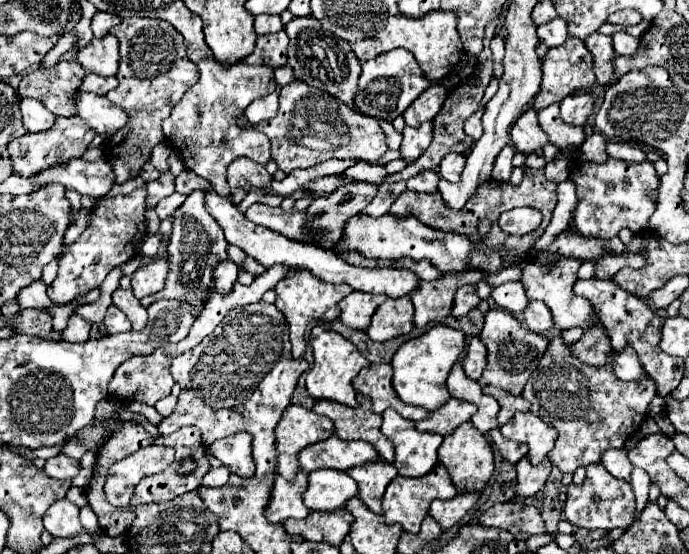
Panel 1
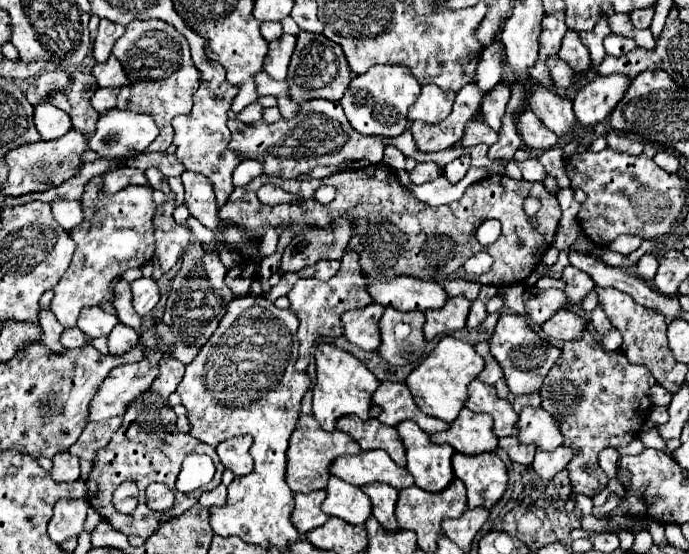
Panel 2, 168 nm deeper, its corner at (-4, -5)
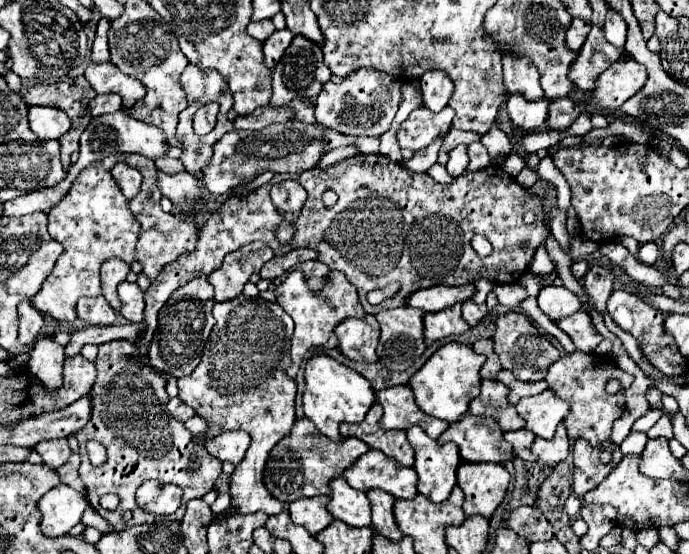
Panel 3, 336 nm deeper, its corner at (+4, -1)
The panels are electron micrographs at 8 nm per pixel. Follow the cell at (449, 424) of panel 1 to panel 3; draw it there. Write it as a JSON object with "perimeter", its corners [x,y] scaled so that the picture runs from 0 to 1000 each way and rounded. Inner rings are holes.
{"perimeter":[[[675,749],[672,760],[655,764],[634,796],[663,800],[669,825],[681,836],[733,836],[747,825],[742,800],[730,792],[727,771],[713,753]]]}

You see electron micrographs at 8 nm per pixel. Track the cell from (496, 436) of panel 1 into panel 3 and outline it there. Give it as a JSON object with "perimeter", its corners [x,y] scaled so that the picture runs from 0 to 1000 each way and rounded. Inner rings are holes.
{"perimeter":[[[768,774],[739,778],[739,782],[733,782],[730,789],[745,803],[750,825],[756,825],[756,829],[762,829],[762,832],[776,832],[776,829],[779,829],[779,825],[771,818],[771,803],[774,803],[774,792],[776,792],[774,778],[768,778]]]}

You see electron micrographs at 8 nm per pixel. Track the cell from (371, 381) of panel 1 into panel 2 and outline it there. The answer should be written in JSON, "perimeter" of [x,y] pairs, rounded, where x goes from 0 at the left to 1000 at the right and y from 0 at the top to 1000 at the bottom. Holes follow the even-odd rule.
{"perimeter":[[[553,688],[541,709],[541,727],[553,735],[553,745],[547,756],[567,771],[588,756],[602,760],[623,785],[634,782],[634,778],[646,778],[652,771],[652,764],[614,749],[614,742],[608,742],[608,735],[602,735],[602,724],[597,720],[597,709],[588,691]]]}

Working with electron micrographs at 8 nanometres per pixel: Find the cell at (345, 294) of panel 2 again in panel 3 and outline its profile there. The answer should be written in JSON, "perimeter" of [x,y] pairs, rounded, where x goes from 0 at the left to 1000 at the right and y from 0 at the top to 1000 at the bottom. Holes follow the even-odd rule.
{"perimeter":[[[425,486],[419,493],[419,500],[399,522],[399,532],[402,532],[402,547],[428,579],[428,597],[425,597],[425,612],[422,612],[422,659],[414,670],[422,684],[428,684],[443,637],[448,637],[457,626],[480,630],[480,626],[492,623],[492,616],[486,612],[483,594],[495,579],[501,579],[507,572],[518,572],[518,576],[530,572],[530,558],[521,547],[515,518],[509,518],[509,511],[504,511],[504,500],[498,500],[498,493],[492,493],[492,489],[480,489],[478,507],[472,511],[472,518],[463,529],[451,529],[446,511],[443,511],[440,493]]]}

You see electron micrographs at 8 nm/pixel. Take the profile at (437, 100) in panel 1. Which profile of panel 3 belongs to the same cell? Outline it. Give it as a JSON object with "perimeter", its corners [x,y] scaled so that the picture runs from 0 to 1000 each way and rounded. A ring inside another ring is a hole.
{"perimeter":[[[631,125],[611,135],[611,164],[614,164],[614,190],[626,200],[640,200],[657,168],[657,146],[649,132]]]}

